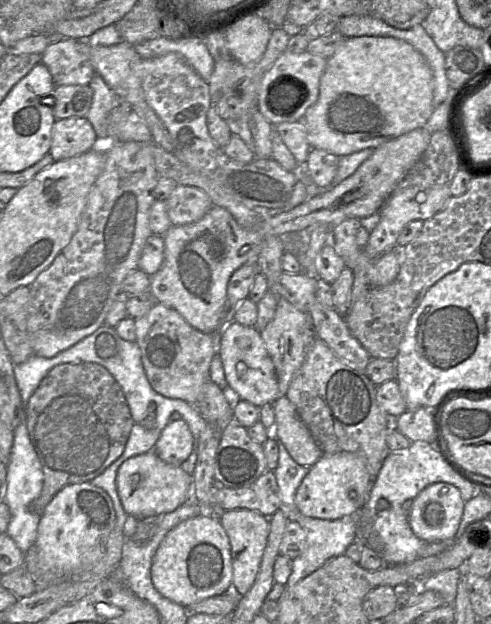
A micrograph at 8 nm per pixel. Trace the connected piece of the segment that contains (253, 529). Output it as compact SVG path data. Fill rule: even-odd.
M247 509L226 510L218 519L230 543L232 557L232 591L239 597L245 595L255 582L270 531L269 518Z

